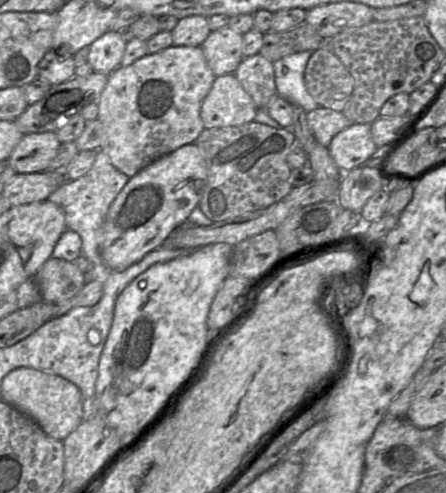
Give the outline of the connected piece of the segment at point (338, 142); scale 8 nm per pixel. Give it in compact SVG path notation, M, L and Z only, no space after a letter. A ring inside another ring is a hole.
M351 124L338 133L331 141L328 150L337 167L349 172L364 163L377 149L373 141L371 124Z

